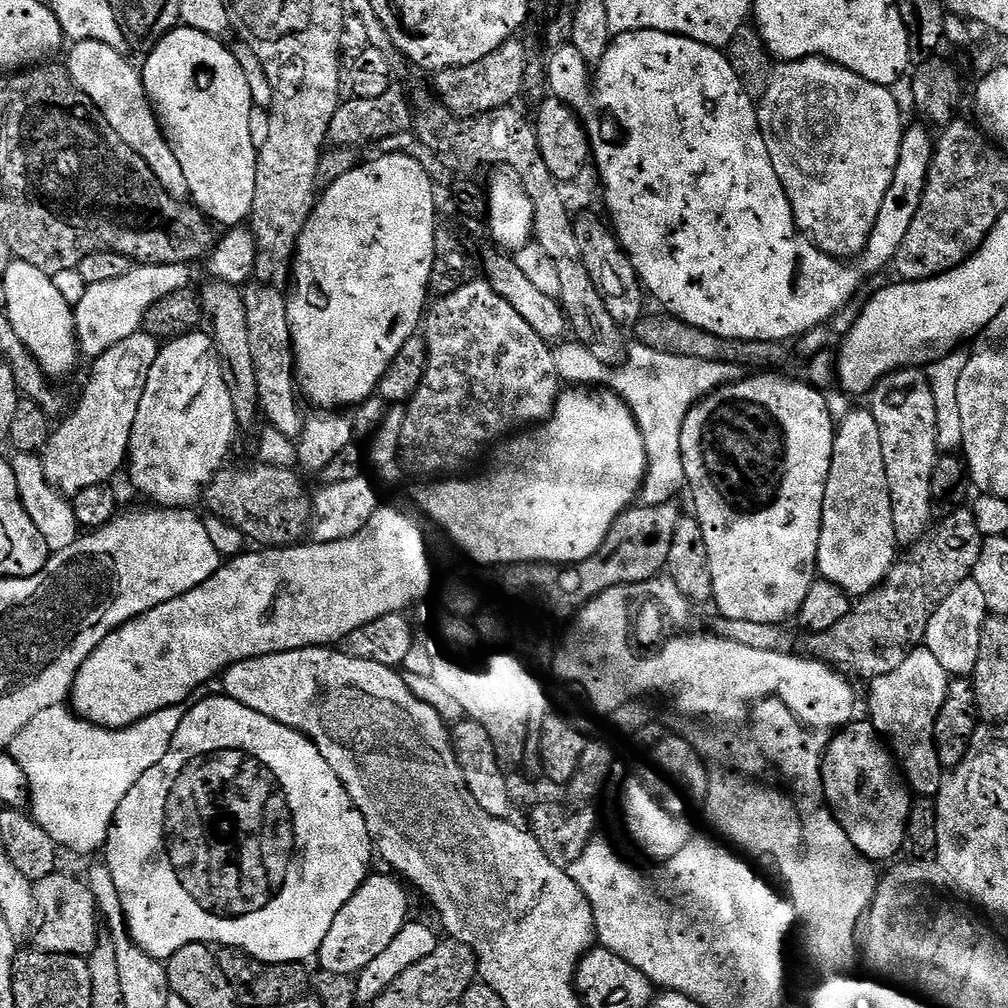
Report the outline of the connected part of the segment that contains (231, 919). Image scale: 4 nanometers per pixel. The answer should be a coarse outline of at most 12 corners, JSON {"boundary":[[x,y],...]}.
{"boundary":[[185,711],[102,849],[128,934],[308,962],[370,875],[308,737]]}

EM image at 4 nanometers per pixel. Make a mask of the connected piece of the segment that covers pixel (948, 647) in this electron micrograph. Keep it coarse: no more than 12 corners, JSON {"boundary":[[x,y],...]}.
{"boundary":[[964,580],[932,610],[923,647],[949,677],[976,669],[990,609]]}

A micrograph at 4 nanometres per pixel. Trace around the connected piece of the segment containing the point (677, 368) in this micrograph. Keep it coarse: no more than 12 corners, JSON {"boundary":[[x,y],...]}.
{"boundary":[[579,342],[554,362],[572,386],[607,386],[648,450],[642,500],[683,485],[682,426],[736,364],[631,345],[619,366]]}

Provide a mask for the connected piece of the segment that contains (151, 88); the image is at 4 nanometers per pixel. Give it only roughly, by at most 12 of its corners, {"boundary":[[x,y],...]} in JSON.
{"boundary":[[177,26],[144,89],[191,203],[252,215],[250,85],[223,39]]}

